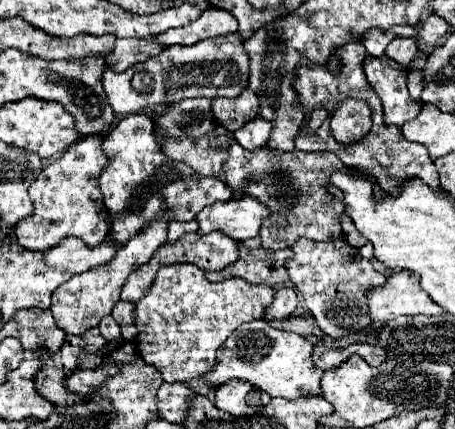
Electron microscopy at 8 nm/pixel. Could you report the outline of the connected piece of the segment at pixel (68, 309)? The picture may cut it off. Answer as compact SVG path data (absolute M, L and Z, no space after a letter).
M154 222L150 226L146 226L146 230L140 232L140 236L130 238L128 244L118 246L116 258L104 266L92 268L84 274L78 274L76 278L64 282L64 286L60 286L60 290L56 290L56 294L52 296L52 314L56 324L66 332L66 334L84 334L86 330L94 328L100 324L100 320L104 316L108 316L114 308L114 304L120 300L120 290L124 286L124 282L128 280L128 276L138 270L142 264L146 264L150 260L150 256L158 250L160 244L164 244L166 238L166 224L164 222Z

